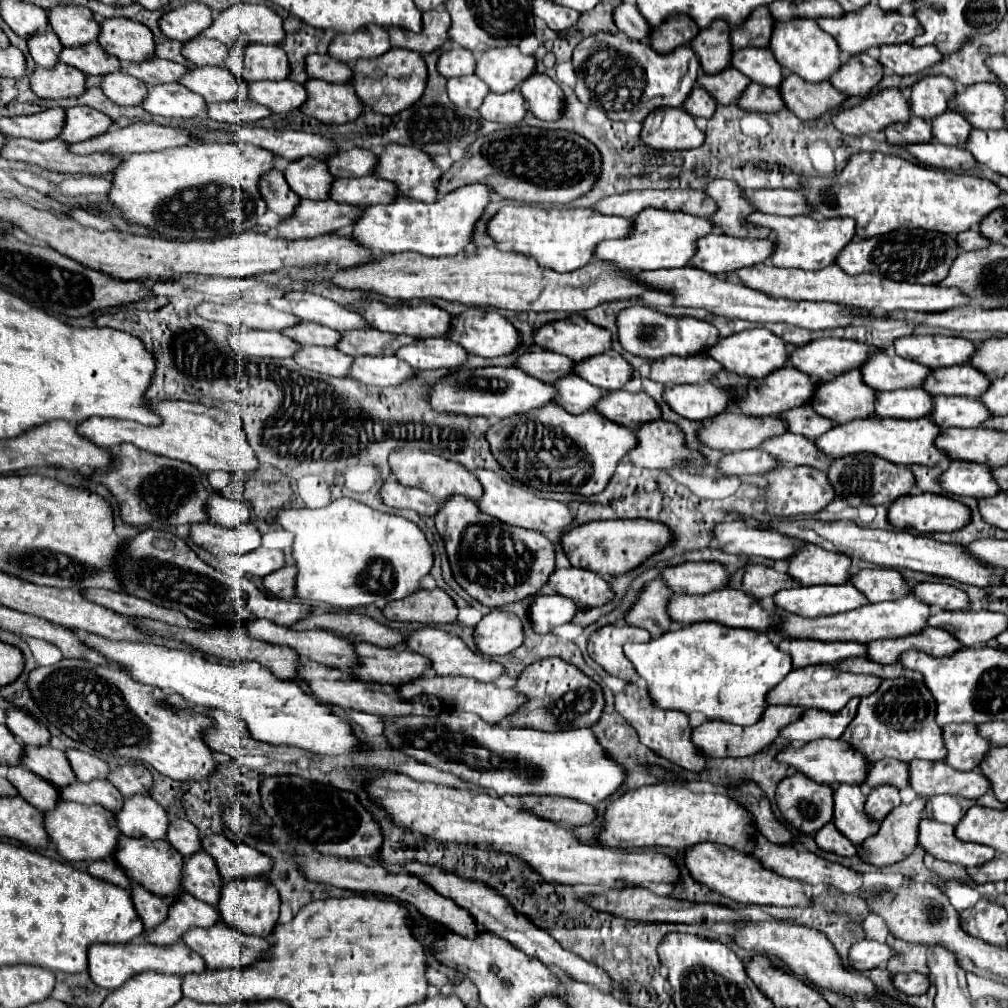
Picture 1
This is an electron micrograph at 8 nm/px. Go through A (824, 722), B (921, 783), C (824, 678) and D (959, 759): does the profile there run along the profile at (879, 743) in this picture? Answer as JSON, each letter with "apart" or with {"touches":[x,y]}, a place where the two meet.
{"A":{"touches":[852,720]},"B":{"touches":[926,760]},"C":{"touches":[873,691]},"D":{"touches":[943,744]}}

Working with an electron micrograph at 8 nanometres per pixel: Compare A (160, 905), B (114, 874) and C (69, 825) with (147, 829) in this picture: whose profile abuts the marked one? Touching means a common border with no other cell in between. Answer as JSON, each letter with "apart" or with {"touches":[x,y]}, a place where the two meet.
{"A":"apart","B":"apart","C":{"touches":[115,823]}}

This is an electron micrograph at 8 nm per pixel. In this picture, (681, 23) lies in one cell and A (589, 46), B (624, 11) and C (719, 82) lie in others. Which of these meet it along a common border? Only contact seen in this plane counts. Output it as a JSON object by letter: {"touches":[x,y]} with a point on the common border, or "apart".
{"A":{"touches":[666,52]},"B":{"touches":[649,35]},"C":"apart"}

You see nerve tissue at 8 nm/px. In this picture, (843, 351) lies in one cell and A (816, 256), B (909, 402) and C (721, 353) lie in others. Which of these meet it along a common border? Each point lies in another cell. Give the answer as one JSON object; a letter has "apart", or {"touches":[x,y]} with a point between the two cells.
{"A":"apart","B":"apart","C":{"touches":[788,356]}}

